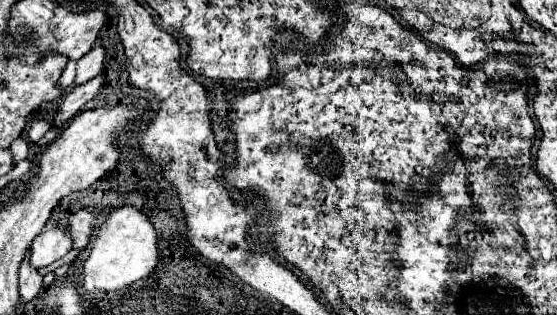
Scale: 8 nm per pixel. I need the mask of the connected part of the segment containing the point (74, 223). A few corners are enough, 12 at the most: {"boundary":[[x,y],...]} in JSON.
{"boundary":[[80,209],[56,223],[68,225],[74,249],[92,241],[98,215]]}

